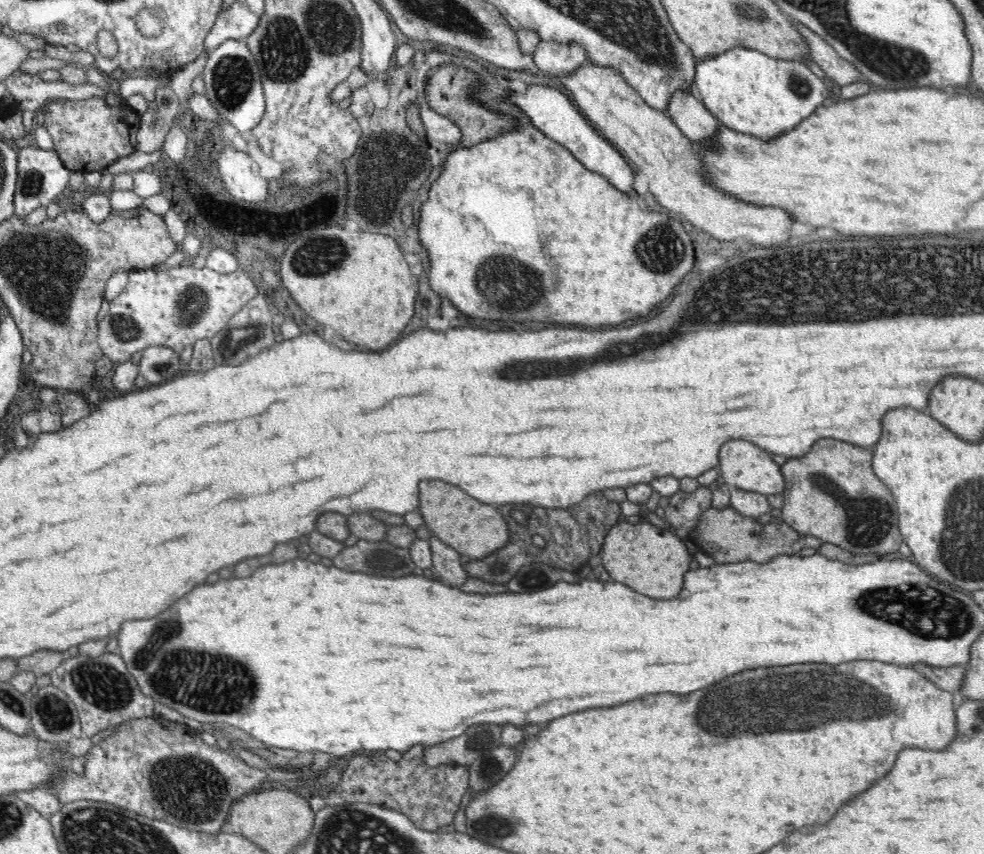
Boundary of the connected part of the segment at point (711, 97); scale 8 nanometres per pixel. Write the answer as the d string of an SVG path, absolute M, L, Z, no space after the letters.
M732 48L698 64L696 90L706 108L728 128L772 142L794 130L816 108L830 104L832 86L824 84L812 70L796 60L778 60L750 48Z

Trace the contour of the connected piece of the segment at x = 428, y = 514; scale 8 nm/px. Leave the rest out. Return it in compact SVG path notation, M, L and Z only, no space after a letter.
M424 482L420 484L420 506L428 530L432 536L446 542L452 550L456 550L462 556L472 556L474 560L492 558L504 548L510 548L510 530L506 524L506 518L500 514L498 508L492 508L488 504L480 504L474 498L470 498L466 492L462 492L456 486L444 484L444 482Z

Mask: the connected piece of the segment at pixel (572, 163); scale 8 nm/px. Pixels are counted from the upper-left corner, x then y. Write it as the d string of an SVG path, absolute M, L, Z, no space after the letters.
M520 116L516 120L516 128L498 136L496 140L486 140L470 150L462 150L450 156L444 174L432 186L428 194L428 202L422 206L422 224L420 224L420 238L432 256L432 270L430 270L430 284L432 290L446 298L462 316L472 318L486 318L486 320L506 320L506 322L558 322L558 324L576 324L586 328L598 326L620 326L630 322L630 318L646 318L654 306L662 306L670 294L674 294L674 286L682 282L682 274L690 274L696 264L696 250L692 238L684 230L684 226L666 216L658 214L652 208L646 208L636 194L626 194L616 190L608 178L588 170L570 150L560 146L558 142L546 138L530 118Z

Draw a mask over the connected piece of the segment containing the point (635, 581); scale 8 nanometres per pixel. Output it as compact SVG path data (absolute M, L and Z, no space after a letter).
M652 524L614 526L604 544L604 568L610 572L612 580L640 594L654 594L654 598L670 598L670 594L682 592L684 574L692 566L692 560L694 556L676 532L658 530Z

